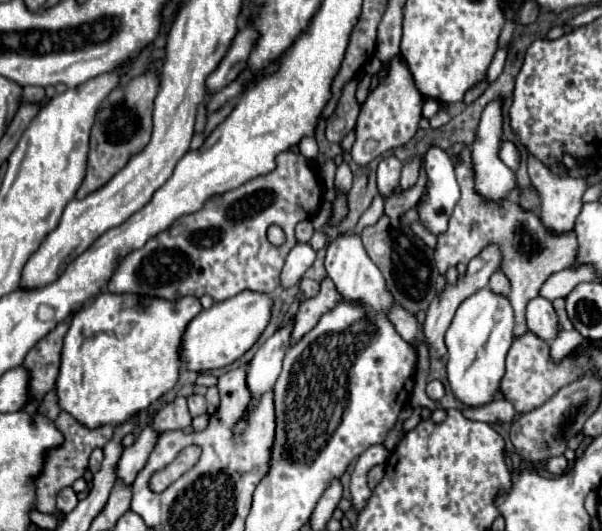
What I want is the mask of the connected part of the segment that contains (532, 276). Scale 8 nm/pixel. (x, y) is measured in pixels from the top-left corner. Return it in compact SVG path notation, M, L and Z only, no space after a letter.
M463 147L463 151L459 153L455 173L461 185L461 199L453 209L447 231L437 235L435 265L439 273L445 275L445 271L449 267L455 267L459 261L469 261L477 257L477 251L481 251L485 243L501 243L501 255L505 255L505 263L501 263L501 273L505 273L511 283L507 299L515 311L513 335L521 337L527 333L527 303L539 295L543 283L553 273L569 269L573 265L573 259L577 259L577 235L573 235L573 231L569 231L569 235L553 235L553 231L545 231L545 227L541 227L539 215L529 215L529 211L521 211L521 207L517 207L517 201L501 199L501 203L489 203L487 199L481 199L481 195L473 191L473 161L469 147Z

